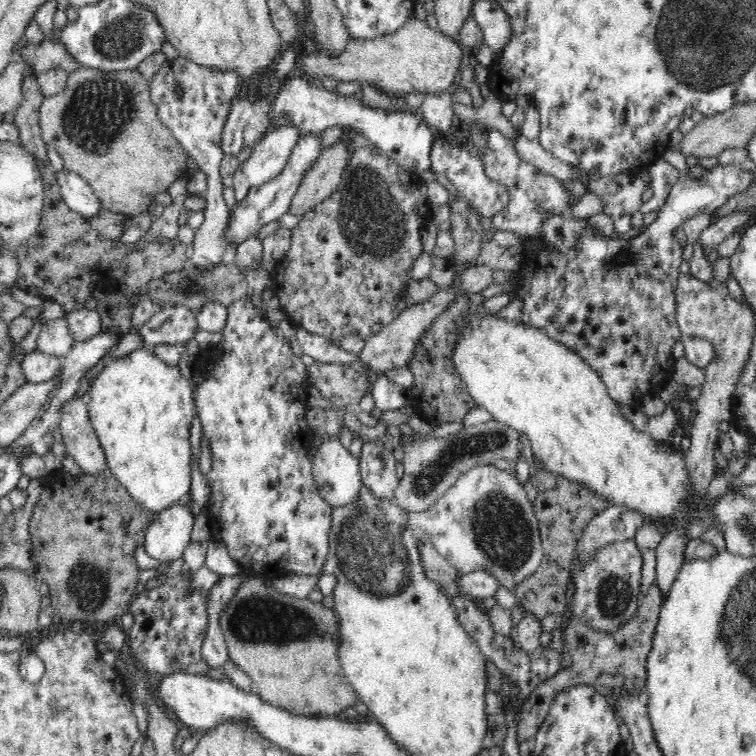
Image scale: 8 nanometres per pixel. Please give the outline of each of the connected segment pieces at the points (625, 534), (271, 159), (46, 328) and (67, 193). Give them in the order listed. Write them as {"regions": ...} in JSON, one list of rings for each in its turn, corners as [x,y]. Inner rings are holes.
{"regions":[[[[610,503],[606,510],[590,520],[577,542],[575,554],[580,559],[589,559],[604,543],[610,540],[632,538],[636,530],[642,526],[640,514],[629,510],[625,506],[616,506]]],[[[293,123],[265,134],[250,157],[235,170],[233,187],[236,204],[261,183],[270,182],[280,174],[301,136],[301,130]]],[[[64,317],[61,320],[46,321],[37,336],[38,351],[61,359],[70,352],[73,344],[73,336]]],[[[70,170],[56,171],[56,179],[60,186],[60,194],[66,205],[85,217],[96,216],[102,205],[92,192],[92,187],[79,174]]]]}

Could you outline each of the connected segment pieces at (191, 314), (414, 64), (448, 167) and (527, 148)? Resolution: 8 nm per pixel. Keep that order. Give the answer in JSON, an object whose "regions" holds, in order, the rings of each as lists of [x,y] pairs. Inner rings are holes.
{"regions":[[[[184,306],[157,308],[150,320],[137,330],[146,348],[158,347],[161,344],[185,344],[194,338],[198,321],[194,311]]],[[[410,18],[398,30],[376,38],[352,40],[337,53],[324,52],[302,54],[302,74],[306,76],[334,76],[339,80],[366,80],[378,84],[389,94],[441,94],[451,91],[458,81],[460,66],[468,61],[468,51],[454,38],[445,36],[439,29],[432,29],[425,21]]],[[[442,134],[436,135],[433,138],[432,150],[429,151],[431,170],[446,176],[469,206],[475,208],[476,212],[484,218],[490,218],[508,204],[510,193],[506,185],[494,182],[486,175],[484,165],[479,157],[473,157],[470,154],[469,146],[449,145],[446,137],[442,137]]],[[[521,135],[517,141],[512,140],[512,143],[516,149],[516,155],[540,172],[555,176],[560,180],[580,180],[580,177],[573,172],[572,168],[569,168],[568,164],[552,156],[552,153],[544,149],[537,139],[530,140]]]]}

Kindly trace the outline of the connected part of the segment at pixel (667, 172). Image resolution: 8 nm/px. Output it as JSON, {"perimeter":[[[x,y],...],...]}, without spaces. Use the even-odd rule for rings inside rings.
{"perimeter":[[[664,159],[656,161],[654,165],[650,165],[647,169],[652,187],[653,195],[647,201],[640,205],[638,209],[642,214],[648,212],[658,212],[659,208],[666,202],[672,184],[678,182],[678,170]]]}

